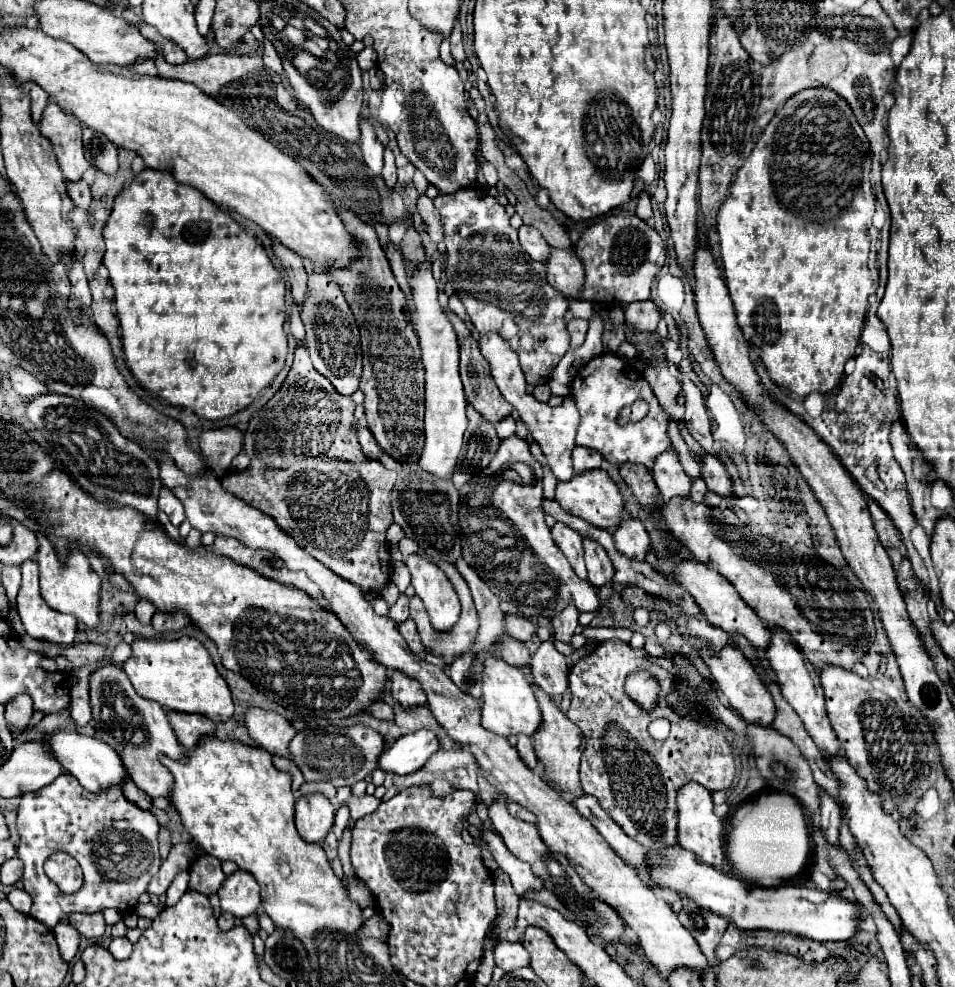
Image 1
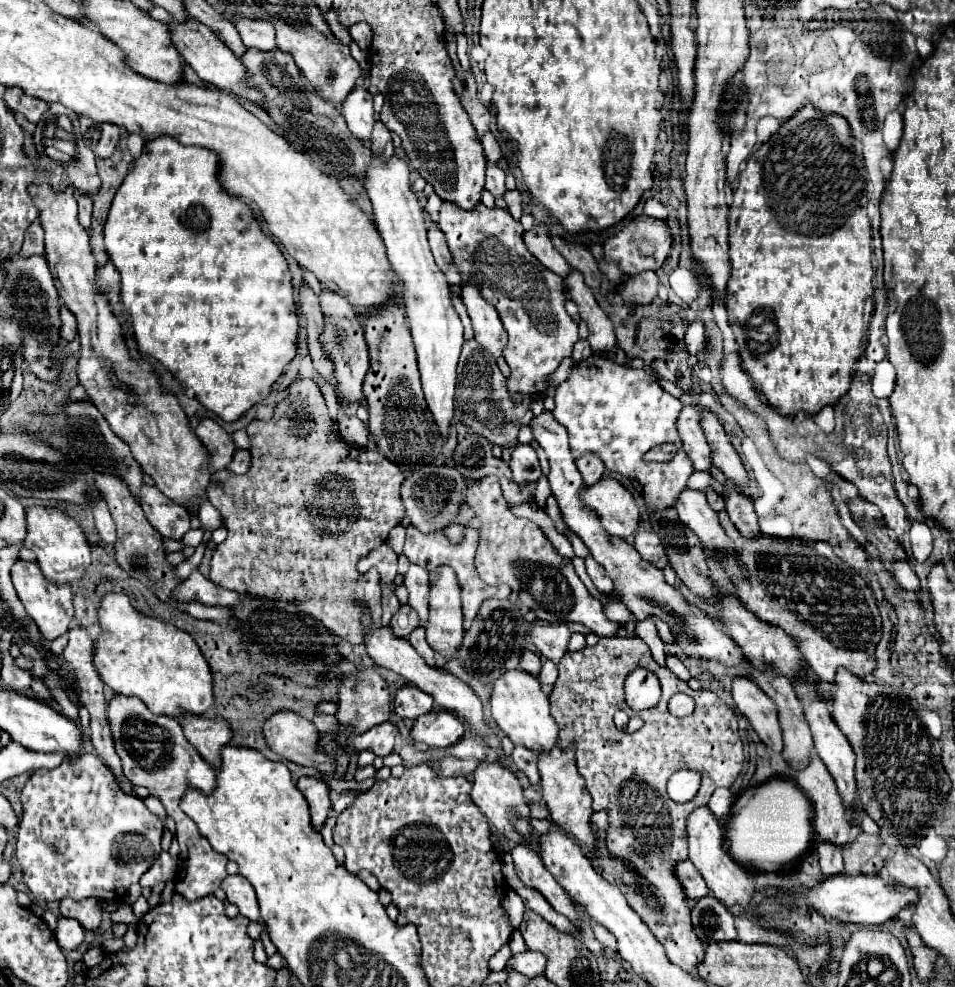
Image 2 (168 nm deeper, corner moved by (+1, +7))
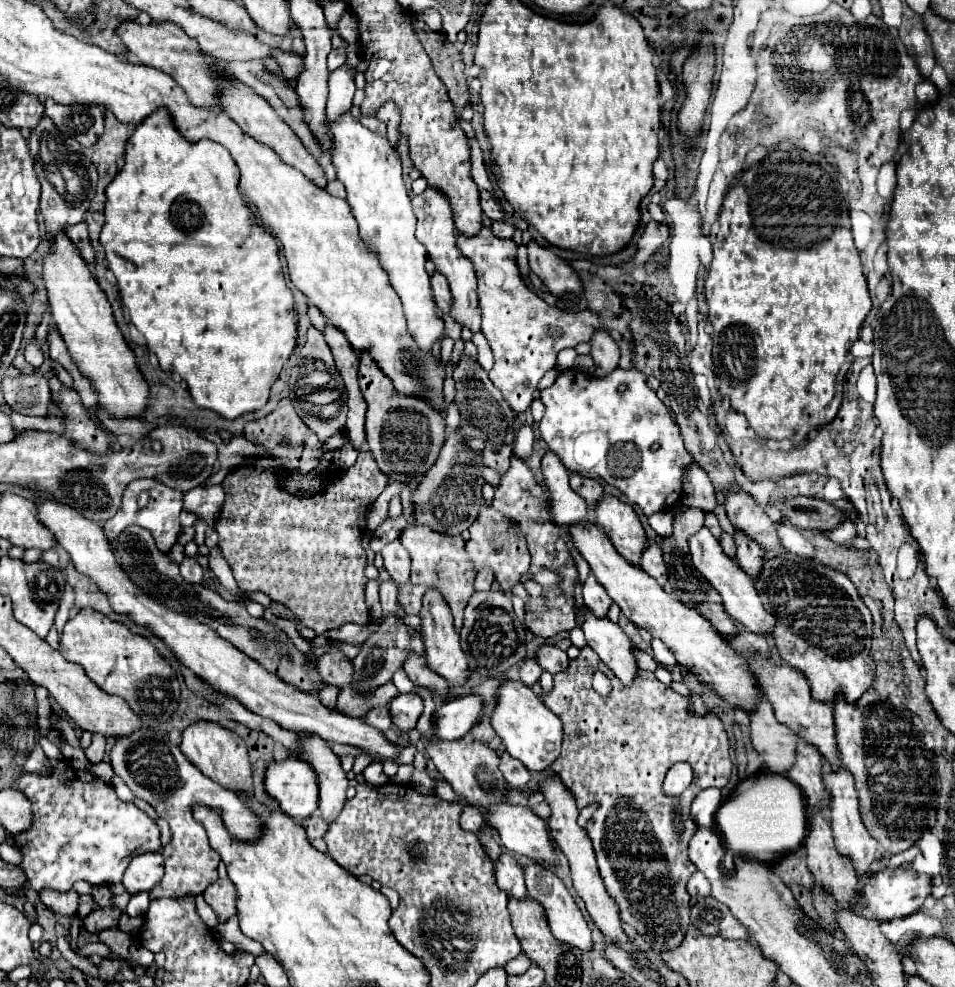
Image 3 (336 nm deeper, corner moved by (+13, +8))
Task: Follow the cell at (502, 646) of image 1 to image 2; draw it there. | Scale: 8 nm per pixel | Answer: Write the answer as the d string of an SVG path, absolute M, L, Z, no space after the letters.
M528 651L526 655L522 655L522 665L520 665L520 669L522 669L522 671L528 671L530 675L538 675L540 669L542 669L542 659L540 659L536 653Z

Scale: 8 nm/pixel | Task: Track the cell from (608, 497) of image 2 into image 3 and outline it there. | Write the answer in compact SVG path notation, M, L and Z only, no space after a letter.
M604 494L594 506L594 520L630 564L640 564L640 554L646 548L646 534L630 504Z

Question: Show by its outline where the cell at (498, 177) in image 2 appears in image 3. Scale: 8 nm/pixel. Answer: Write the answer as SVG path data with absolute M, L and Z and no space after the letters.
M480 190L480 204L482 204L482 212L484 212L488 218L492 218L492 220L502 220L500 206L498 206L498 202L494 200L492 192Z

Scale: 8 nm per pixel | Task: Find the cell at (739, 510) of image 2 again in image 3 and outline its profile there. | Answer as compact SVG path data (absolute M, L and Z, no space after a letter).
M734 528L734 534L732 534L734 542L736 542L736 560L738 564L744 568L744 572L748 576L758 576L760 568L762 568L762 556L764 556L764 550L758 548L758 544L754 544L754 540L750 540L750 536L742 536L742 532L738 532L738 528Z

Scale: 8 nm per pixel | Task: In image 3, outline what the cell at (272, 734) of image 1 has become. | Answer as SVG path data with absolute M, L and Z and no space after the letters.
M298 736L302 746L300 752L294 752L294 758L304 760L312 766L318 790L320 790L320 810L326 822L338 818L344 802L346 802L346 788L348 778L342 770L340 758L328 748L326 740L318 740L318 736Z

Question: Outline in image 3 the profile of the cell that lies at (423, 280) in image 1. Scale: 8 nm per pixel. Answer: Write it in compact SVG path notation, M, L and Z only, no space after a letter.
M350 114L336 122L326 122L334 142L334 166L338 180L346 186L346 200L358 220L360 236L368 250L376 254L378 262L388 272L390 284L398 292L404 304L408 332L424 354L430 354L434 344L444 334L444 320L436 314L436 302L430 288L430 276L426 272L426 250L416 240L416 216L412 214L410 196L402 178L402 160L390 142L368 128L364 128Z

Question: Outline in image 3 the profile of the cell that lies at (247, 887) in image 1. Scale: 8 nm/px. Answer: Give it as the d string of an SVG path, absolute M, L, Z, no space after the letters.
M228 878L212 882L204 892L204 900L214 908L220 922L226 922L230 916L236 914L236 892L234 884L230 884Z

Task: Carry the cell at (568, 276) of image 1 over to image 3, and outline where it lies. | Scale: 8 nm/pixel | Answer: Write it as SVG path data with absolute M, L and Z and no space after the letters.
M596 328L590 340L592 346L592 358L596 364L596 376L606 376L608 372L612 372L614 368L618 368L618 358L620 358L620 350L618 344L610 338L610 334L602 328Z

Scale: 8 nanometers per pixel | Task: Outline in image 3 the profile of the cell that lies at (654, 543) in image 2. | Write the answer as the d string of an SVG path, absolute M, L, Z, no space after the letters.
M650 544L644 548L642 552L642 558L640 558L640 568L644 572L648 572L652 578L656 580L664 580L668 576L668 568L664 564L664 558L662 558L662 550L660 546L656 544Z

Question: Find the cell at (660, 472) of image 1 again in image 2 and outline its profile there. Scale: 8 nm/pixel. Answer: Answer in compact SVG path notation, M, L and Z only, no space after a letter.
M686 487L684 493L678 497L674 509L680 515L680 521L700 537L700 545L708 553L708 557L712 557L720 565L726 557L738 559L742 551L740 543L728 539L718 523L718 513L708 505L702 491L690 491Z

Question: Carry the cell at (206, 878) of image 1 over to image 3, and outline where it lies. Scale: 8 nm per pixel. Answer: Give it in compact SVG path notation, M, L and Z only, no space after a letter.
M138 728L138 732L134 732L134 736L126 736L126 740L114 740L110 750L110 764L116 776L124 780L124 784L136 794L136 798L152 804L158 810L158 816L164 818L172 830L172 842L162 848L166 874L150 890L150 898L196 896L218 878L218 852L210 848L204 826L194 820L192 806L204 804L208 808L222 810L228 832L238 840L258 838L262 822L258 816L254 816L254 812L246 808L242 800L238 800L238 794L218 786L208 776L202 776L202 772L198 772L198 768L194 768L194 764L186 760L176 744L162 736L156 736L152 730Z

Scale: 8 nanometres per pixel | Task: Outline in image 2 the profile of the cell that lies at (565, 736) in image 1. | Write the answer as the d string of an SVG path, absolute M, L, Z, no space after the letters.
M554 747L550 753L542 753L542 757L538 757L538 771L542 777L542 799L550 811L550 819L570 837L576 839L576 843L582 847L582 851L586 853L586 857L592 861L594 869L600 869L596 859L594 859L594 849L596 849L596 837L594 837L594 829L590 823L592 817L592 801L590 801L590 793L586 793L586 787L582 785L582 777L578 777L576 771L576 761L574 761L574 749L566 749L562 751L560 747Z

